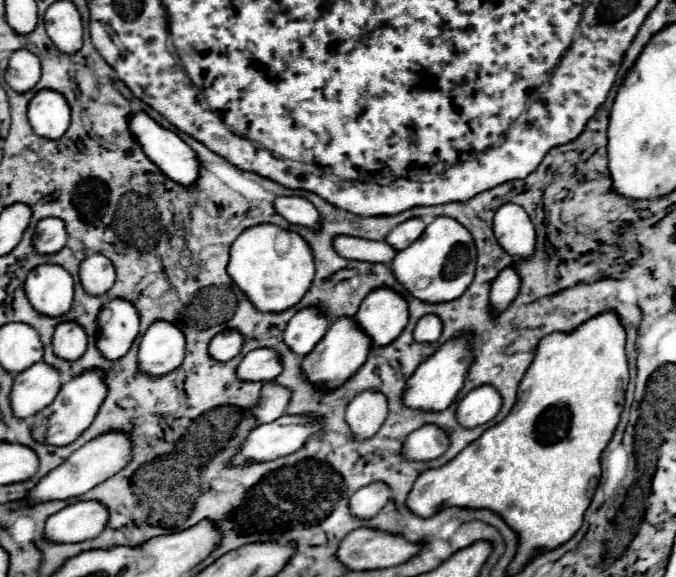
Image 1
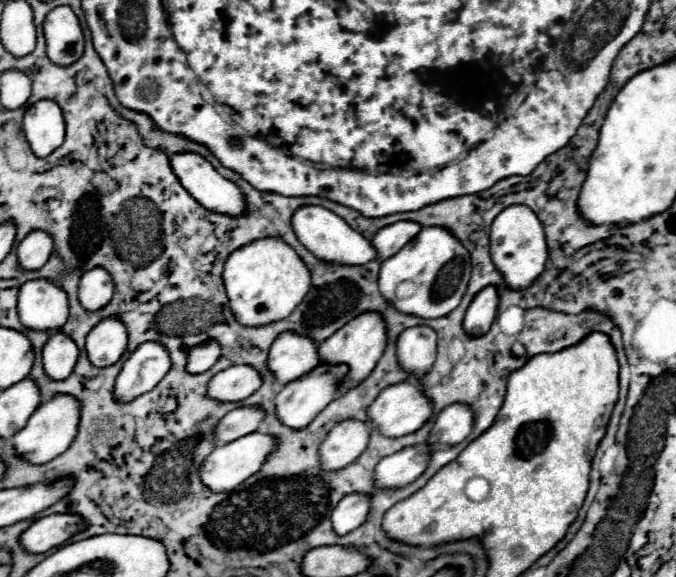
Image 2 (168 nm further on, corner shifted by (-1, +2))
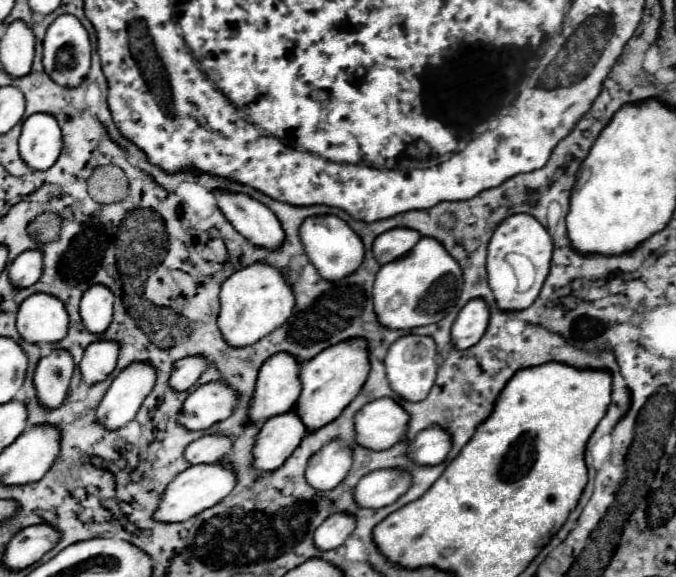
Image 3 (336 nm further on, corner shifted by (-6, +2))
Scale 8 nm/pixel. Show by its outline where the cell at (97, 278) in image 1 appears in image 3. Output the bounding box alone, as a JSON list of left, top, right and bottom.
[80,285,114,335]

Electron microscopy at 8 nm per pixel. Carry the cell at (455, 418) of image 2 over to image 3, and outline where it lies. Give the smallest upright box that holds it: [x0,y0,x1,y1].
[406,427,450,467]

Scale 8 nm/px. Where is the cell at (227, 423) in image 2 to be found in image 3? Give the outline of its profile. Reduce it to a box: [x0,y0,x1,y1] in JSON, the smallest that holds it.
[184,435,232,465]

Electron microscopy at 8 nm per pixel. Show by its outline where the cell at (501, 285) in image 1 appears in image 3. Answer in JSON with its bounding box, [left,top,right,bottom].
[450,299,488,351]

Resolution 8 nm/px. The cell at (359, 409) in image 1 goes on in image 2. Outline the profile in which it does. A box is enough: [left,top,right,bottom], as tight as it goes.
[319,419,371,471]

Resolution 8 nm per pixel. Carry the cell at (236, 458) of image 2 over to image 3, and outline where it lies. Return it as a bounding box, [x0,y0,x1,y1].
[154,463,236,523]

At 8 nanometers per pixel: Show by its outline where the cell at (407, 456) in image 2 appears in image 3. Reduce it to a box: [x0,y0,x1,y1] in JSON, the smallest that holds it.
[354,469,410,509]

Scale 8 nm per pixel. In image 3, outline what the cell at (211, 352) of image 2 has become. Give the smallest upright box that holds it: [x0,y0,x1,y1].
[168,357,206,391]

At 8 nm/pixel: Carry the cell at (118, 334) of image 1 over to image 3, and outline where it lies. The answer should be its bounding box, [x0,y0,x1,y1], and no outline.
[80,341,118,385]

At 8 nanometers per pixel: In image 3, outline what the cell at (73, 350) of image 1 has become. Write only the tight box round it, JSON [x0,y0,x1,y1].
[34,349,74,409]

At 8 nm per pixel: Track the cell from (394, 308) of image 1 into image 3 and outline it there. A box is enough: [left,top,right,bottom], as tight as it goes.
[292,339,370,433]

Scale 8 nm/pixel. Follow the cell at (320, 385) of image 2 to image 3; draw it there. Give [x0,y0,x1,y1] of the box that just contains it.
[252,411,306,473]

